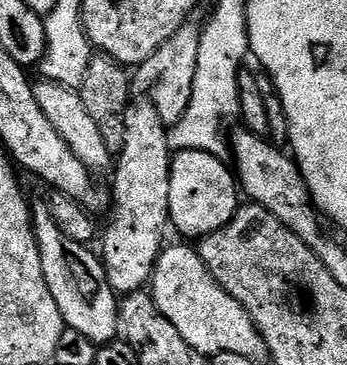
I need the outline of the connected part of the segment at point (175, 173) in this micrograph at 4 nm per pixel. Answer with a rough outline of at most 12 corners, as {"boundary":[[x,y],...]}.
{"boundary":[[219,157],[170,161],[169,223],[201,238],[238,213],[240,185]]}

